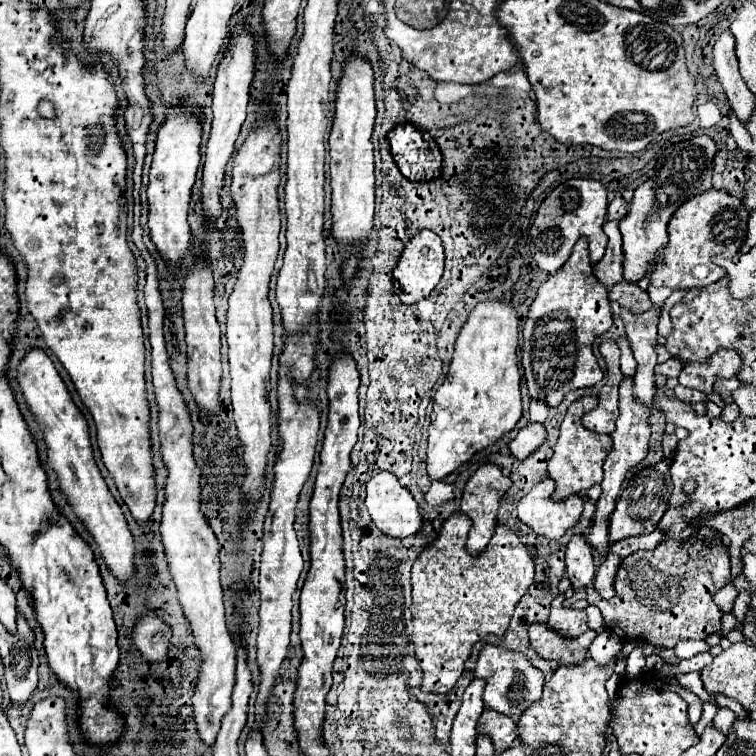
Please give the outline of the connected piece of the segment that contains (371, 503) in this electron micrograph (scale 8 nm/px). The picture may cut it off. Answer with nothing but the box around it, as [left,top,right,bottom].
[366,473,422,537]

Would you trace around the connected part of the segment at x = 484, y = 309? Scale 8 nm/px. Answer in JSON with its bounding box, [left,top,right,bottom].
[426,301,522,481]

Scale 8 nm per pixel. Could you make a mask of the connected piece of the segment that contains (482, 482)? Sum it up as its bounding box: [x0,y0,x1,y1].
[462,465,512,555]

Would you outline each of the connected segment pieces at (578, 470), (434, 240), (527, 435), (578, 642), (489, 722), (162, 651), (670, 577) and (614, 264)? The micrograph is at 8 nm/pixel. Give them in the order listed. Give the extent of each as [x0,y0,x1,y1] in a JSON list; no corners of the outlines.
[[548,397,612,499],[392,229,444,305],[510,423,546,461],[530,625,596,665],[478,709,516,753],[132,613,172,663],[586,535,730,649],[594,221,622,287]]

